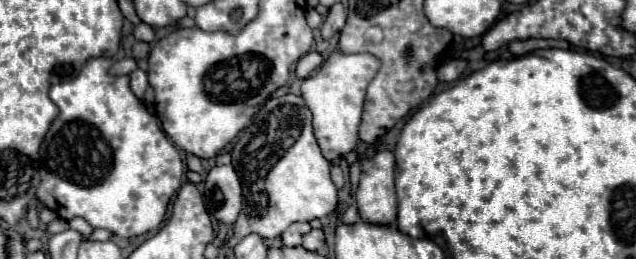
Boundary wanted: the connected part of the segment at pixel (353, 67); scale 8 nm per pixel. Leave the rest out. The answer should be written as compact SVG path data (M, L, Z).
M334 51L322 67L318 67L310 77L302 81L302 97L308 103L314 119L314 137L322 149L322 155L332 163L358 147L358 125L364 111L366 87L372 81L380 67L380 61L374 55L344 55Z

